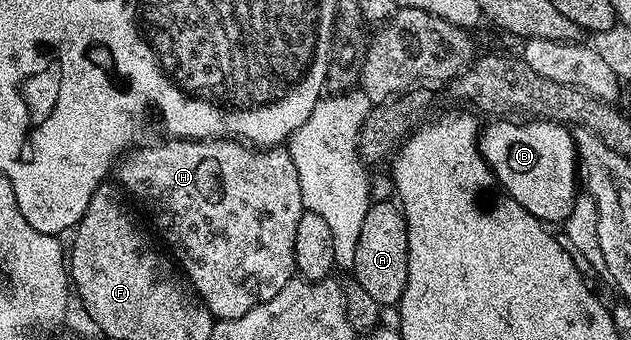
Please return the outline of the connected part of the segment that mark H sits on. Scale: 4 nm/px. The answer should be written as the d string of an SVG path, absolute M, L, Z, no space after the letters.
M165 139L162 145L141 148L126 152L118 160L116 180L130 198L133 196L153 216L154 227L169 244L172 260L214 319L239 319L294 280L296 232L306 208L288 148L250 147L236 139Z

